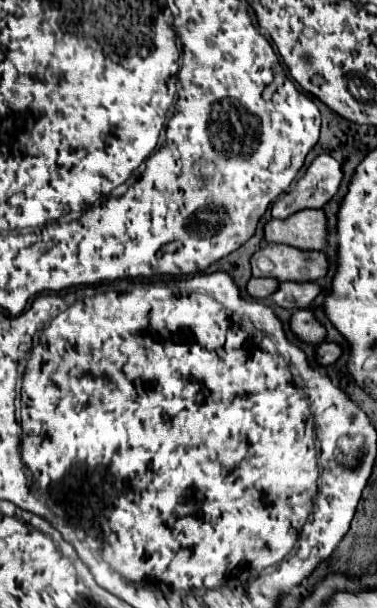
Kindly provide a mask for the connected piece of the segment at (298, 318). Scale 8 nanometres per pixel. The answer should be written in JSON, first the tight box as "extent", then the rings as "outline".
{"extent":[291,309,327,343],"outline":[[[299,309],[291,317],[291,329],[305,343],[321,343],[327,337],[327,329],[315,319],[311,309]]]}

